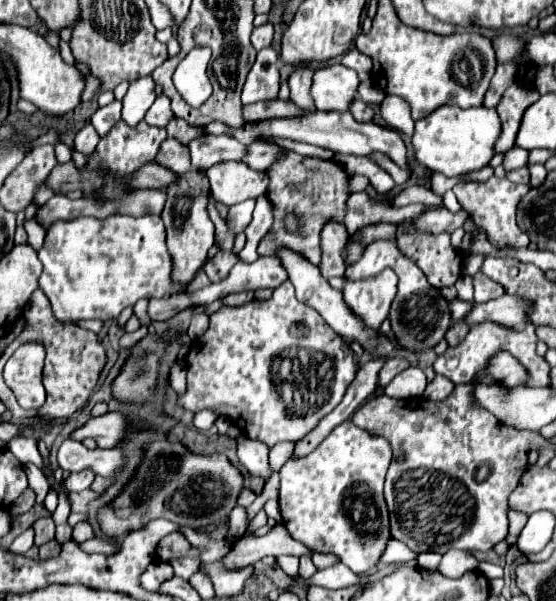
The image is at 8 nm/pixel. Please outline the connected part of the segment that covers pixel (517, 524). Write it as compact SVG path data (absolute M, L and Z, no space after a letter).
M509 510L509 522L511 522L511 526L509 526L509 534L507 534L505 542L509 544L509 548L515 548L515 542L517 542L519 532L523 530L523 526L525 526L525 522L527 522L527 516L521 516L519 512Z

